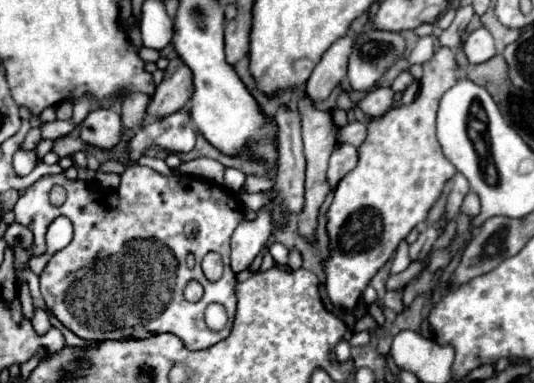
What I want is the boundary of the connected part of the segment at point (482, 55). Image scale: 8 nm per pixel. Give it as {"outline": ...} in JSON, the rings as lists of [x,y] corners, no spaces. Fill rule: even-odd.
{"outline":[[[481,26],[477,30],[473,30],[465,42],[465,54],[469,58],[471,64],[481,64],[481,62],[487,62],[489,58],[495,56],[495,44],[493,44],[493,36],[491,32]]]}

